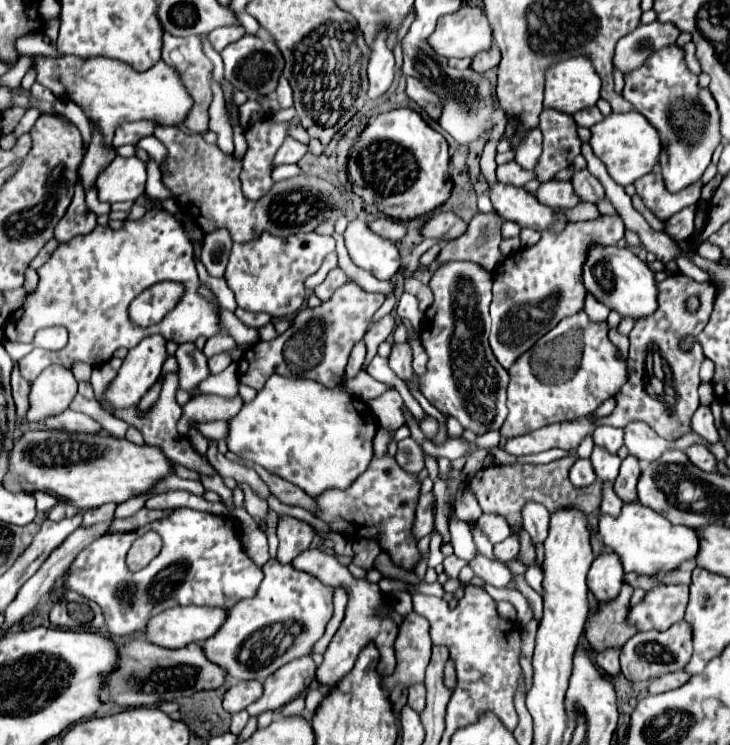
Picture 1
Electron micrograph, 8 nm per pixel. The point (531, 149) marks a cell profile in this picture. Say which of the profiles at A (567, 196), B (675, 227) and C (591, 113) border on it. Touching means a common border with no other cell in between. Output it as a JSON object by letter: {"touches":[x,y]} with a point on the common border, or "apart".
{"A":"apart","B":"apart","C":"apart"}

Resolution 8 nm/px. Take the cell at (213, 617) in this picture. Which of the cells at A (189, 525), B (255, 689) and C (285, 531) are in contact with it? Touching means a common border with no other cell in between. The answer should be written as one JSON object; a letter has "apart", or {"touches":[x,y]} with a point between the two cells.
{"A":{"touches":[183,605]},"B":"apart","C":"apart"}

